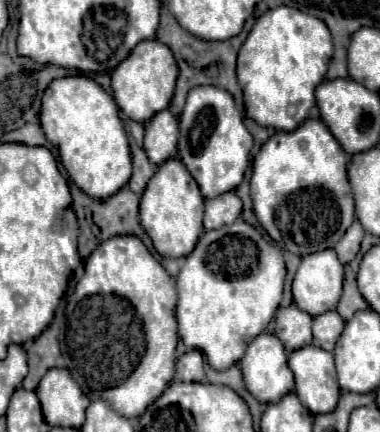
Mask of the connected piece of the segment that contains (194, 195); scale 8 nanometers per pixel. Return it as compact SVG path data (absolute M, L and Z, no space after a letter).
M170 158L168 162L164 162L164 166L158 166L156 174L148 180L148 186L140 200L140 222L158 254L180 258L188 256L194 250L200 234L204 232L202 210L204 196L200 194L196 180L178 158Z

